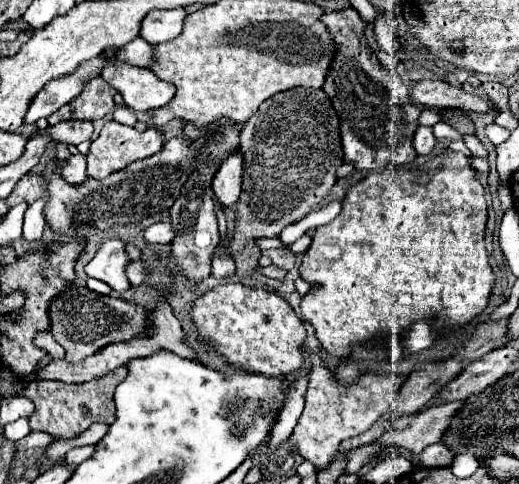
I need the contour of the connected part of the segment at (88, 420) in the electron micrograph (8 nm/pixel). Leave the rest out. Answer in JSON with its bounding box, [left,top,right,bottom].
[23,367,127,441]

